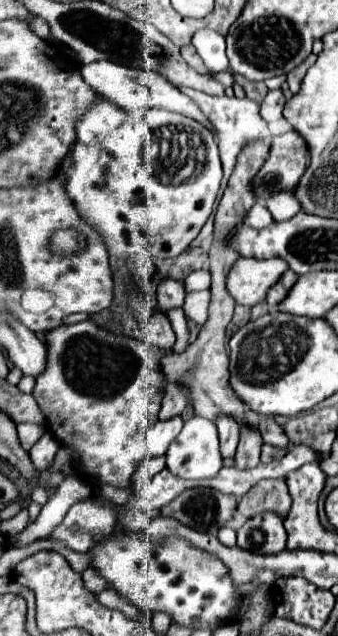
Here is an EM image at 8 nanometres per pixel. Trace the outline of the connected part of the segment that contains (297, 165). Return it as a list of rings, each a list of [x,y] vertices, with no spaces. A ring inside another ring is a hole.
[[[295,130],[275,136],[269,158],[253,180],[253,190],[257,198],[277,190],[293,190],[307,166],[309,148]]]

